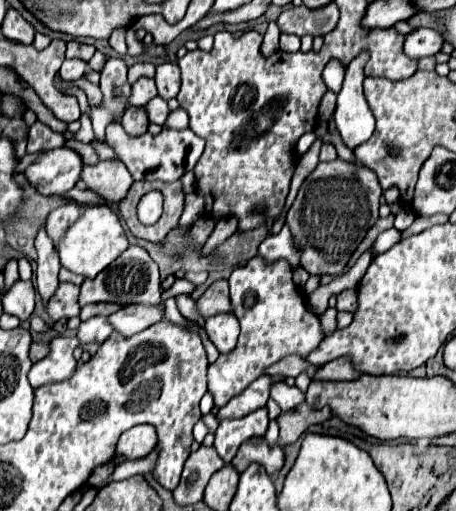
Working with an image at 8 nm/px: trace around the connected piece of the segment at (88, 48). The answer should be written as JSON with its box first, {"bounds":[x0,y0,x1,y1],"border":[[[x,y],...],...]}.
{"bounds":[67,41,95,63],"border":[[[77,41],[67,43],[67,59],[81,59],[81,61],[89,63],[93,53],[95,53],[93,45],[83,45],[83,43],[77,43]]]}

